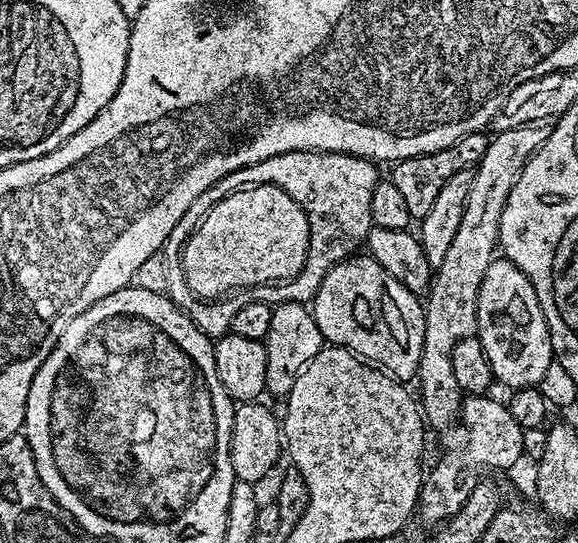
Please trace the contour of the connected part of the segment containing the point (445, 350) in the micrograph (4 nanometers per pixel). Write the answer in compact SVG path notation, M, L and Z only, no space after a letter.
M525 123L516 129L497 132L487 142L484 157L473 168L472 189L468 189L468 201L464 205L464 217L460 217L460 229L448 248L444 261L433 272L430 289L424 296L423 351L416 376L416 384L422 390L420 410L425 422L438 431L446 431L460 419L464 392L456 385L452 370L452 349L461 339L466 339L478 330L478 298L484 273L499 250L498 230L500 213L508 201L512 185L520 177L524 165L548 141L551 124Z

